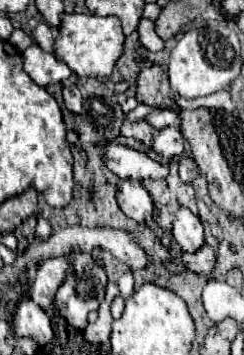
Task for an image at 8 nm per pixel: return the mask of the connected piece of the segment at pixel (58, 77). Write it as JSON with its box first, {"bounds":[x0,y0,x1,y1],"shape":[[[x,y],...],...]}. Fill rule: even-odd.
{"bounds":[23,43,71,87],"shape":[[[35,43],[23,51],[23,59],[25,59],[25,73],[41,87],[63,83],[65,79],[71,77],[71,69],[63,61],[59,61],[53,53],[45,53]]]}

